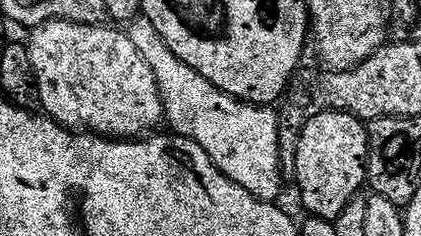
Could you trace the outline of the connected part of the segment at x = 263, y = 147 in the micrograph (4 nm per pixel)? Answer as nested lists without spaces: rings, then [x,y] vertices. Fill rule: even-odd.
[[[139,18],[131,24],[130,34],[134,49],[146,57],[146,65],[154,73],[160,90],[160,100],[164,103],[167,122],[172,122],[171,130],[178,135],[193,139],[202,149],[206,149],[214,165],[230,181],[242,185],[242,189],[258,197],[263,203],[279,200],[280,163],[279,131],[280,116],[268,105],[244,103],[241,99],[222,93],[202,73],[190,69],[186,61],[174,57],[166,41],[146,18]]]

